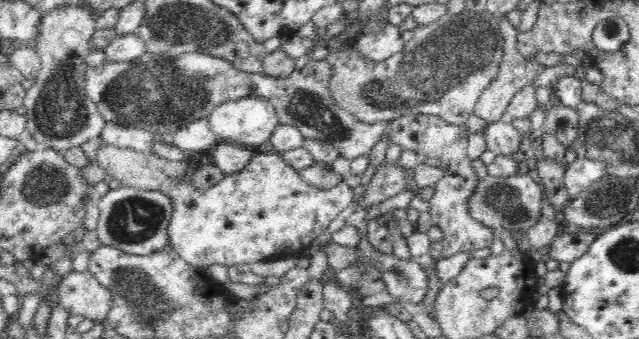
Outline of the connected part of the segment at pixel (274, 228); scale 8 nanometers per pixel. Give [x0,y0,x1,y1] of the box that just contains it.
[163,151,354,269]

